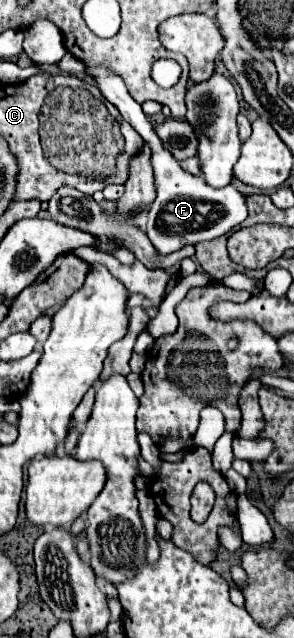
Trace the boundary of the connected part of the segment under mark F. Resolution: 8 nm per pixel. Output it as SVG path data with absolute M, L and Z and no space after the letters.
M94 68L94 72L86 72L86 74L98 82L102 96L106 96L106 100L110 100L120 110L122 118L128 124L132 124L132 128L136 128L136 132L142 136L142 140L152 150L150 162L154 168L156 200L152 202L150 212L148 212L146 234L160 256L172 254L186 244L198 244L198 242L206 242L206 240L224 236L226 232L230 232L234 226L238 226L248 216L244 196L234 186L228 184L224 188L212 188L204 182L202 176L194 176L180 168L180 162L164 148L164 144L158 138L148 116L142 112L142 106L128 94L120 76L114 76L106 68Z

